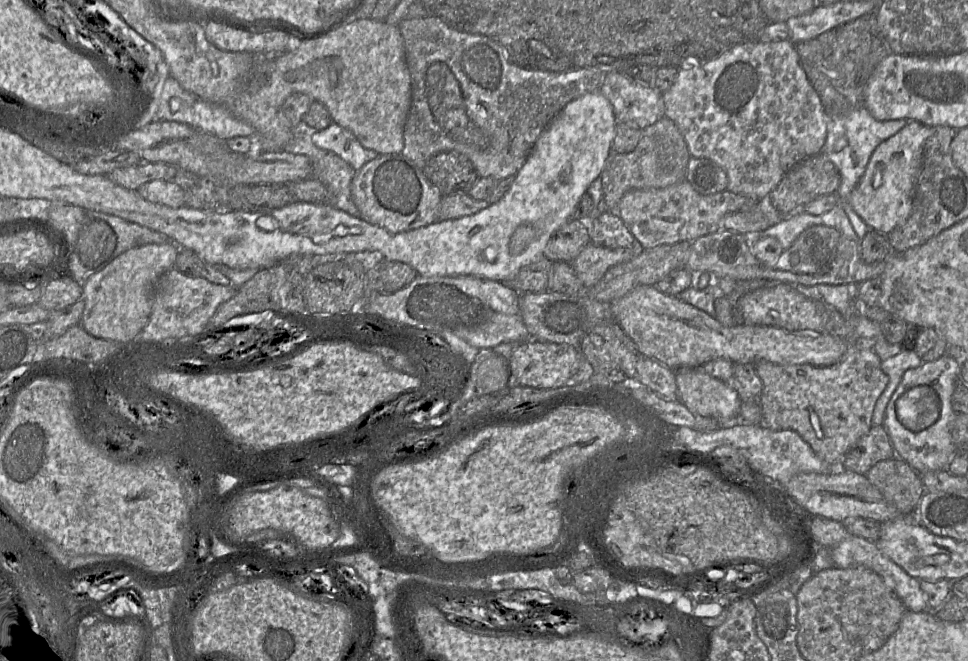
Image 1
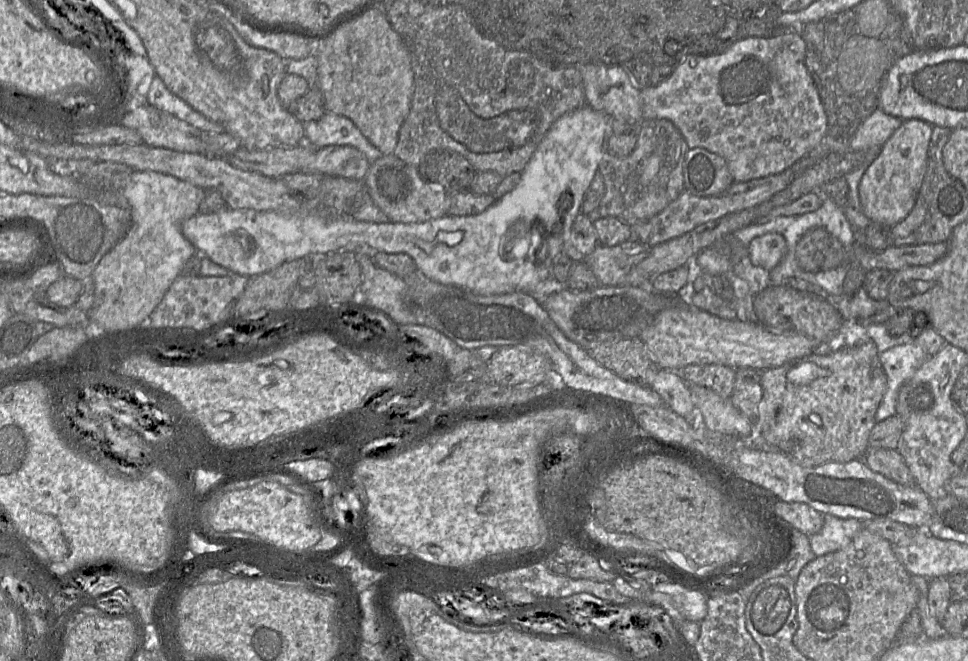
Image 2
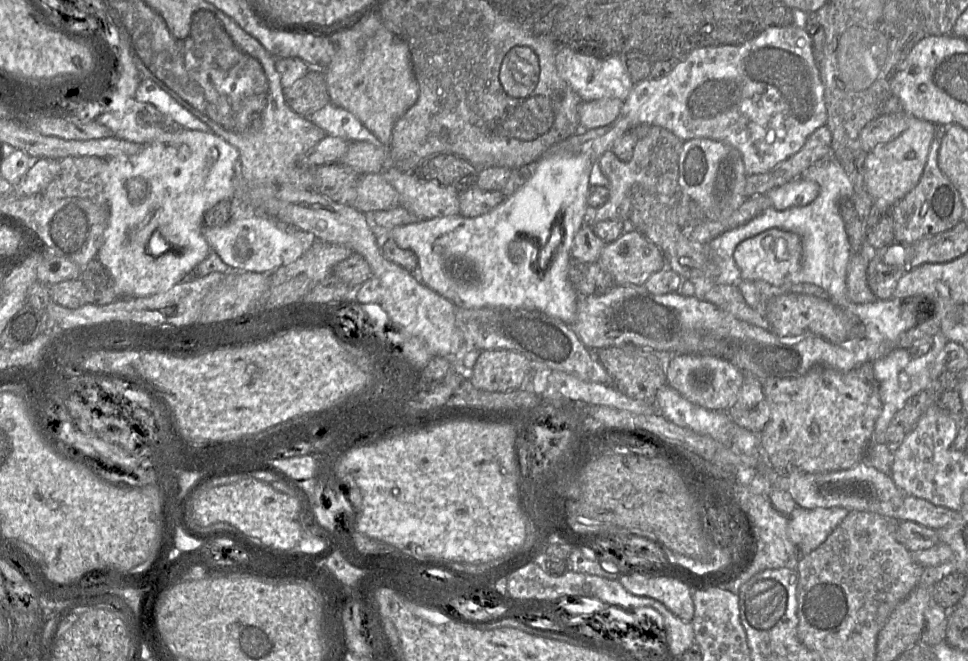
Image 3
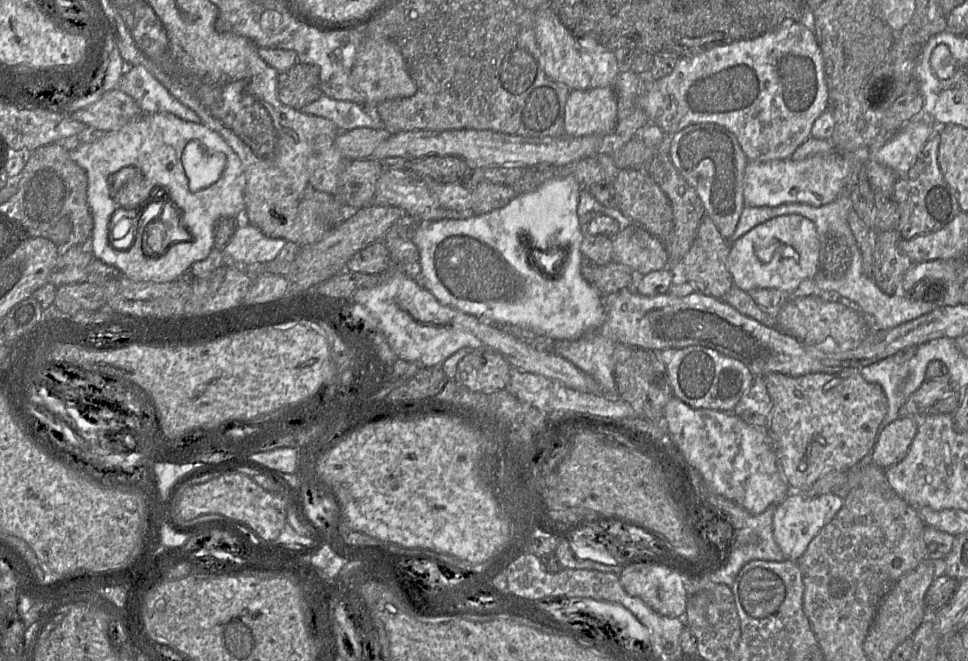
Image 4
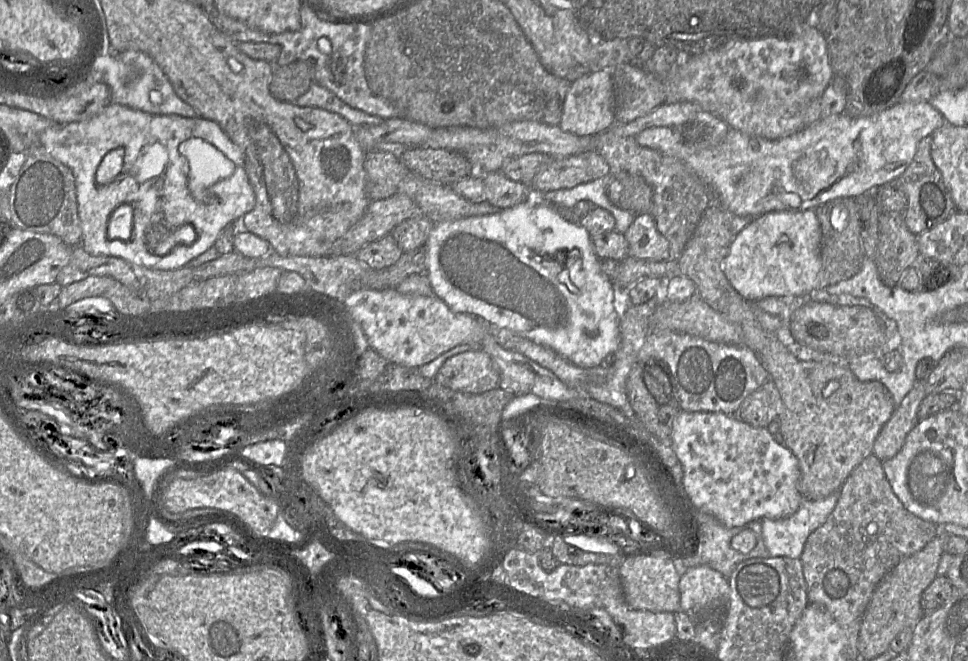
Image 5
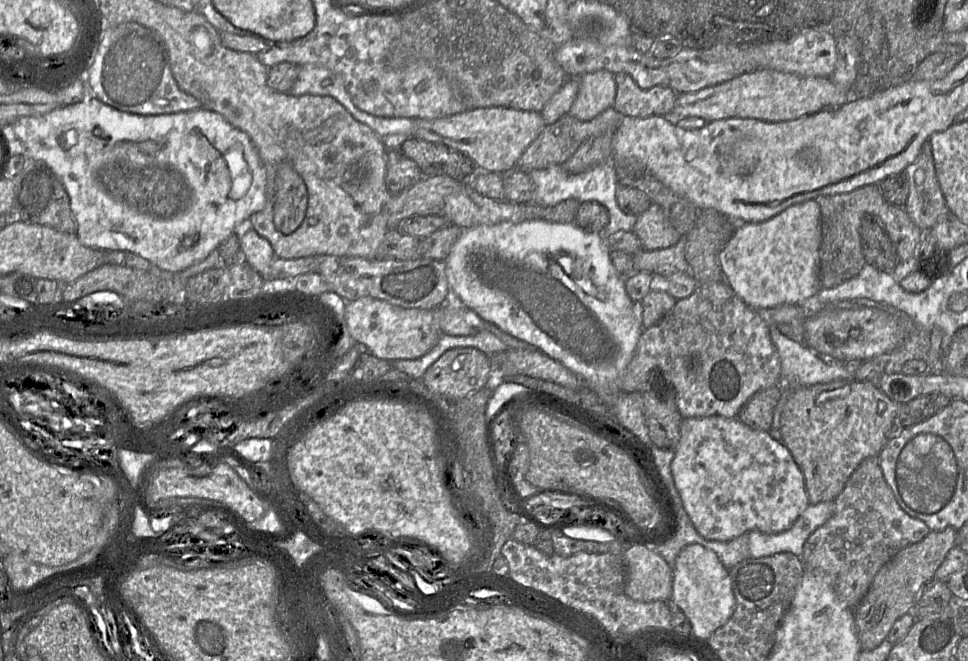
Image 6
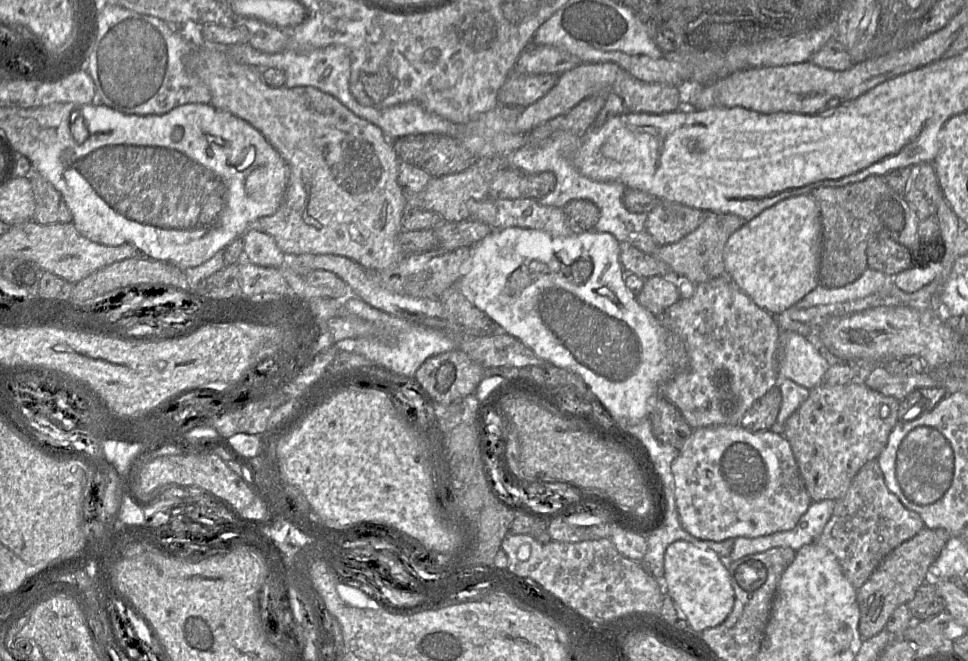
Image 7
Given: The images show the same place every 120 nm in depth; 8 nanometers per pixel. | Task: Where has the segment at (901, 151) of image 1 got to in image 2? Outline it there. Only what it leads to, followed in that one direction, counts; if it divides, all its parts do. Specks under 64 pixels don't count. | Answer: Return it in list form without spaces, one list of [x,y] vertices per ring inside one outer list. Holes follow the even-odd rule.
[[[918,119],[903,121],[882,146],[878,156],[867,166],[859,184],[859,198],[862,211],[871,222],[893,227],[910,213],[926,173],[932,131],[933,126],[925,121]]]

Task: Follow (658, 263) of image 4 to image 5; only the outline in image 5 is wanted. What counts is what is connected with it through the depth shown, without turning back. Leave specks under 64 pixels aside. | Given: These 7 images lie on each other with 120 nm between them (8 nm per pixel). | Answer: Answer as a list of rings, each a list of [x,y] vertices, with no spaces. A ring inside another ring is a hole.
[[[637,214],[624,233],[628,244],[628,256],[652,261],[670,258],[668,240],[658,231],[651,214]]]

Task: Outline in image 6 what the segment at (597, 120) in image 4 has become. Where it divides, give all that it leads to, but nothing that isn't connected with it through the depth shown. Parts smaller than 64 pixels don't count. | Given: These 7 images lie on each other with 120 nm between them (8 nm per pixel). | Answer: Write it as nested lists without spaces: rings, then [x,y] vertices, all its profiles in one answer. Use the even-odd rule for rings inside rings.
[[[606,70],[579,77],[579,91],[569,115],[588,121],[613,106],[616,96],[615,75]]]

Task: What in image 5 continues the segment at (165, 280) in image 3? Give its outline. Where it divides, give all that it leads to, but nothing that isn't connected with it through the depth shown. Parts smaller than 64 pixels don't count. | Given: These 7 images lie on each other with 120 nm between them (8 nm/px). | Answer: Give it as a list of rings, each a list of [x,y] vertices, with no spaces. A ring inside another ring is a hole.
[[[110,103],[91,119],[44,130],[39,136],[39,144],[73,172],[76,183],[78,214],[82,228],[80,245],[87,253],[93,256],[119,257],[133,264],[156,270],[170,271],[180,269],[186,267],[191,260],[213,247],[221,230],[250,212],[256,203],[255,193],[248,179],[244,167],[244,157],[240,148],[230,140],[216,122],[202,117],[187,118],[178,115],[155,115],[124,105]],[[121,204],[130,204],[133,207],[133,229],[128,240],[110,239],[107,235],[108,221],[113,211]],[[152,223],[165,224],[172,234],[178,233],[179,229],[182,230],[182,234],[186,231],[186,242],[177,243],[165,256],[152,254],[146,249],[145,244],[146,228]]]

